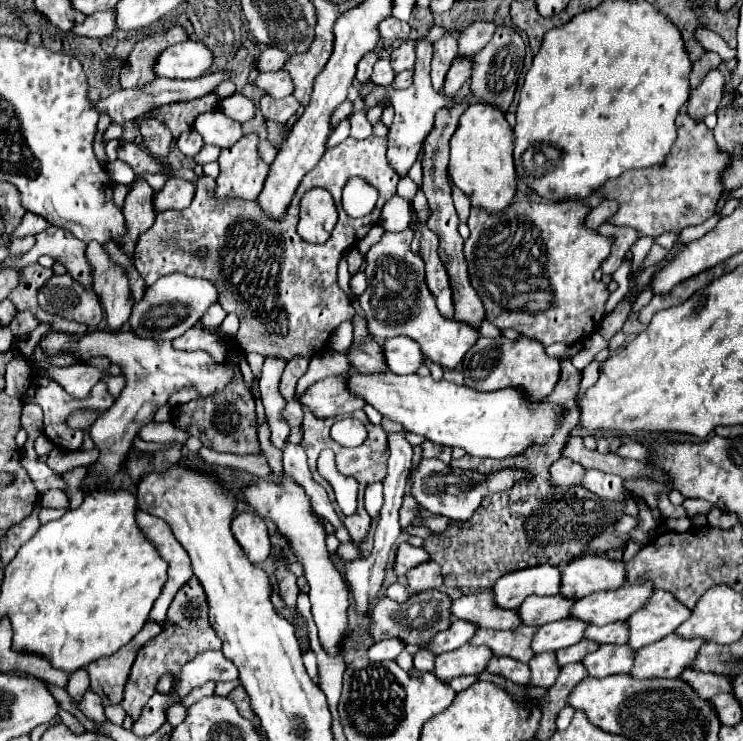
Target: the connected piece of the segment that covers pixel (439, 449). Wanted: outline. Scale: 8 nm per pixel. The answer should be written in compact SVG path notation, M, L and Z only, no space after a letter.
M432 441L422 443L422 455L424 457L434 457L434 459L440 459L444 463L450 463L450 453L452 453L452 449L446 449L438 443L432 443Z

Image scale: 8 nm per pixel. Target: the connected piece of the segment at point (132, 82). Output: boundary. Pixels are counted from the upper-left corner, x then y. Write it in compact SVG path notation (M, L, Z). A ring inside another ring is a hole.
M172 27L162 35L154 35L154 37L146 37L138 41L120 71L120 85L142 87L150 83L154 79L154 73L152 73L154 57L158 57L162 49L182 43L182 41L186 41L186 33L180 27Z

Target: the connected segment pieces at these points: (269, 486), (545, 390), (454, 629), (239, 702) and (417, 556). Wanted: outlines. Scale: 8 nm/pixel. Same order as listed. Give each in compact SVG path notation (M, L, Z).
M282 473L280 481L264 481L254 483L246 491L246 501L256 509L256 513L264 519L272 519L278 531L286 537L288 545L292 547L298 563L304 567L304 577L310 585L310 603L312 603L312 617L318 627L320 645L326 651L328 657L338 657L342 653L342 639L348 629L348 585L344 581L344 575L334 567L334 563L328 557L326 549L326 529L324 523L314 515L310 497L306 495L304 487L298 485L290 475Z
M520 335L518 339L508 337L480 337L470 353L466 353L462 361L462 373L468 379L468 387L478 391L498 391L502 387L524 387L534 399L548 397L558 379L560 379L560 359L550 357L544 349L544 345L538 339L530 339L526 335Z
M454 621L450 625L450 629L442 631L442 633L436 633L434 641L430 643L430 651L434 655L440 655L444 651L452 651L452 649L458 649L466 643L470 643L470 639L474 637L476 633L476 625L470 623L470 621Z
M236 687L232 693L230 693L230 699L234 701L234 705L238 707L238 713L250 721L258 721L256 713L252 711L250 707L250 699L248 699L248 693L242 689L242 687Z
M402 543L396 553L396 575L406 575L410 569L422 565L422 561L430 561L430 555L422 547L414 547L410 543Z

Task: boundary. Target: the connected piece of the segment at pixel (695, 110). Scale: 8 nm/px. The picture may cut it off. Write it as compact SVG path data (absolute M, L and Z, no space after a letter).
M714 69L706 75L702 85L692 91L686 105L688 105L688 115L694 121L702 121L706 115L718 111L718 105L722 101L722 93L724 93L724 81L726 81L724 75Z

